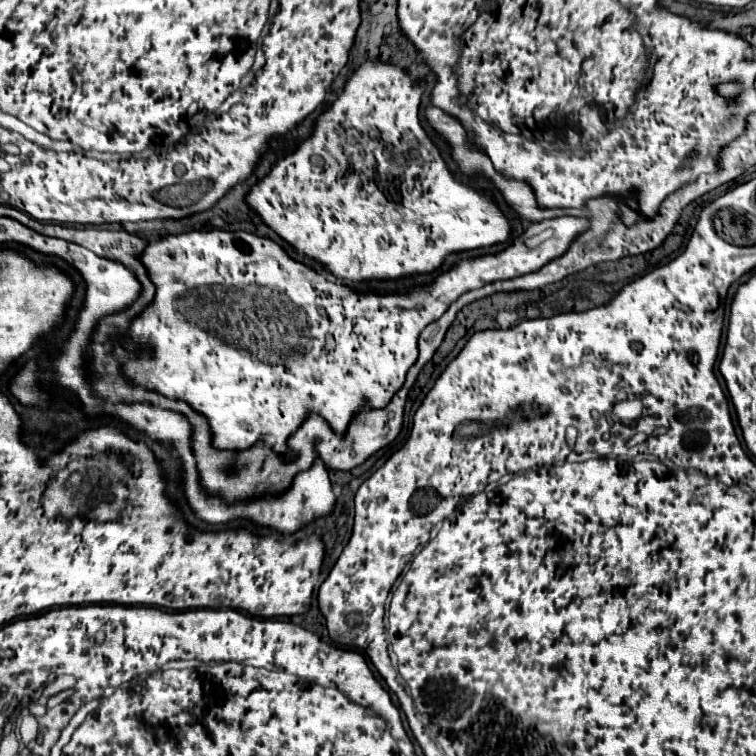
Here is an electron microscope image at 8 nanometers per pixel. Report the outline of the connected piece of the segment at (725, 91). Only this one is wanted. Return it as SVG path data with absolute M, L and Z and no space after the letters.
M726 82L726 84L716 86L716 94L728 102L734 102L740 96L740 92L742 92L742 86L738 82Z

